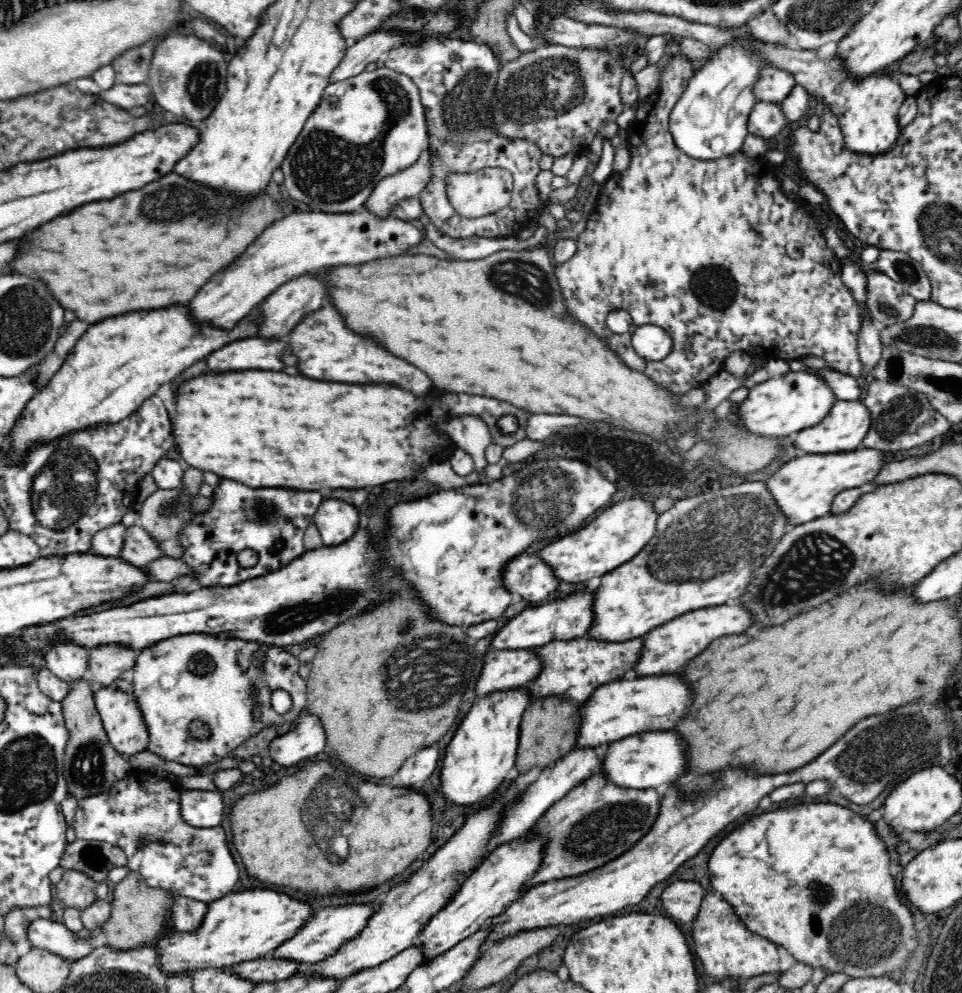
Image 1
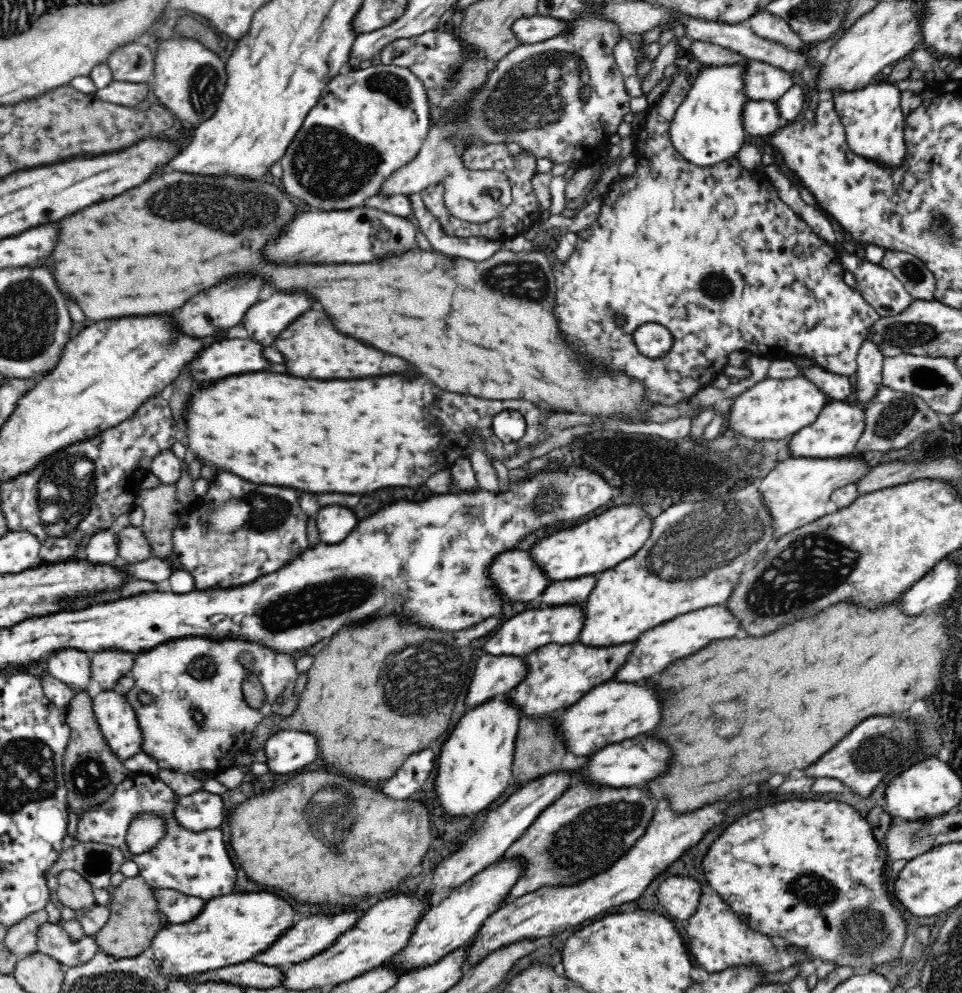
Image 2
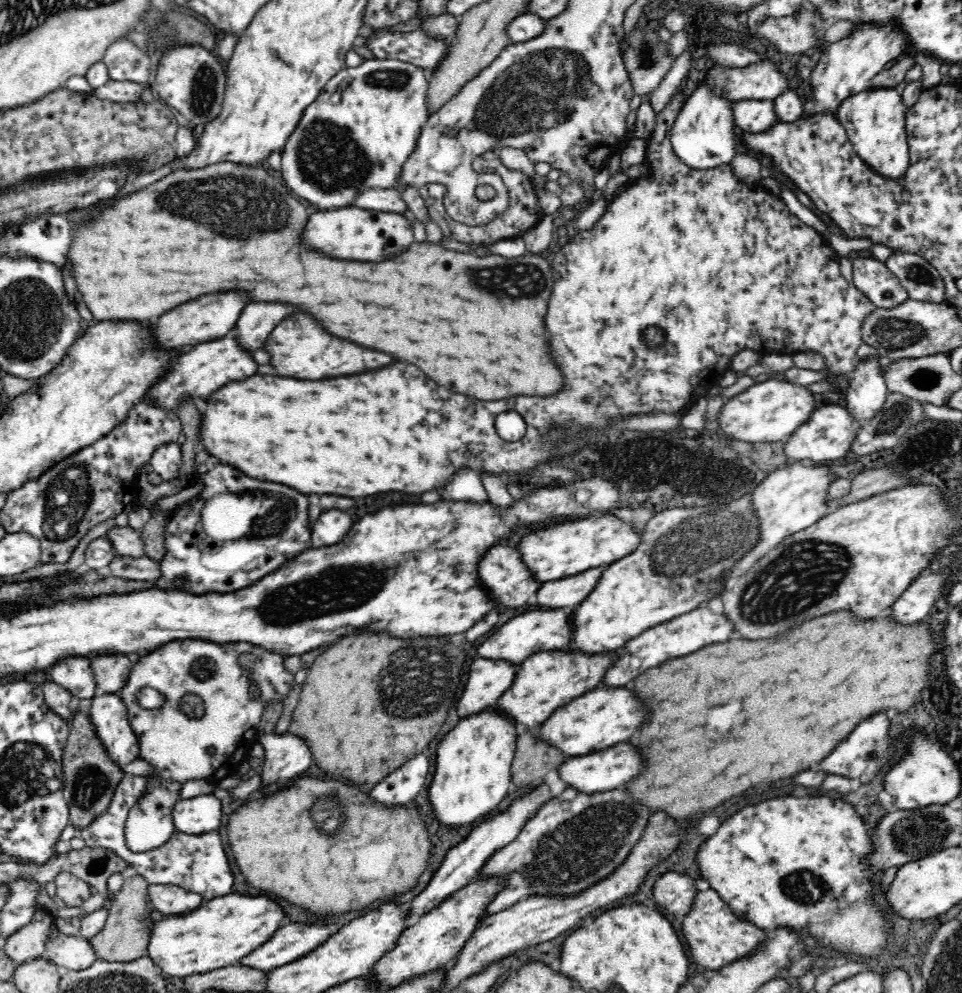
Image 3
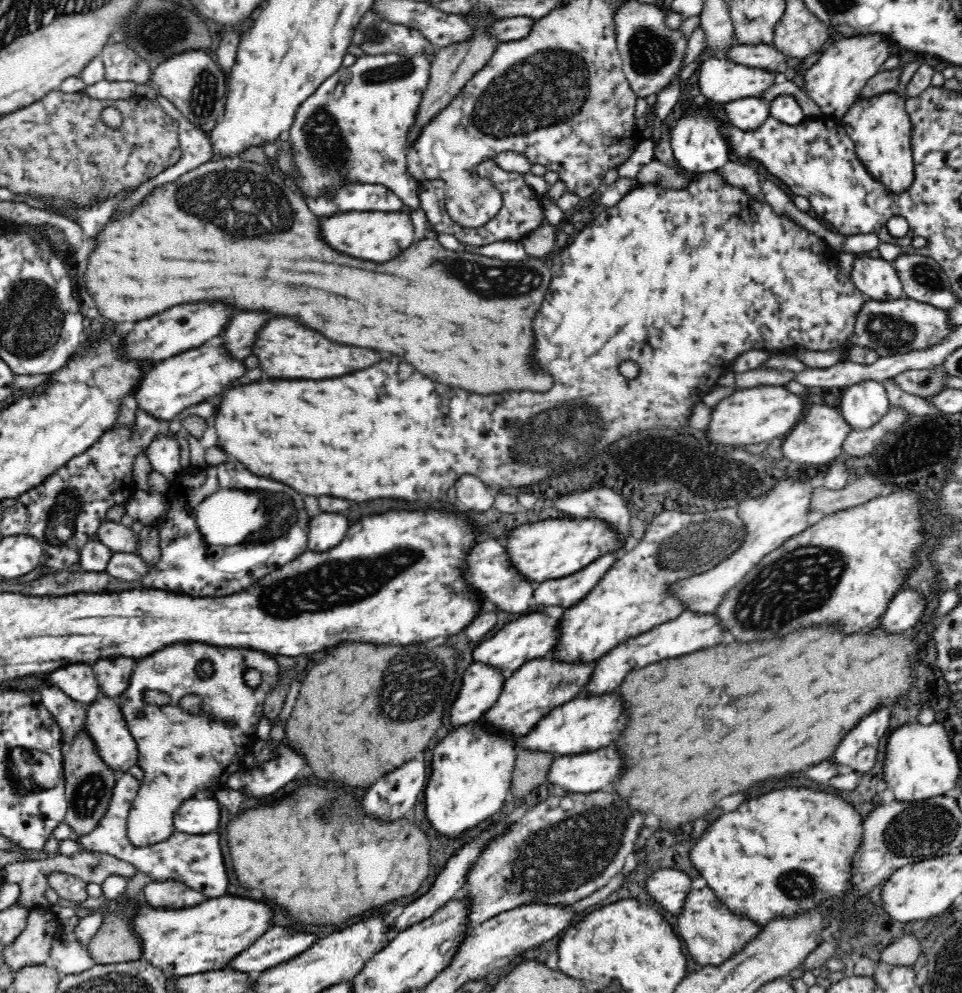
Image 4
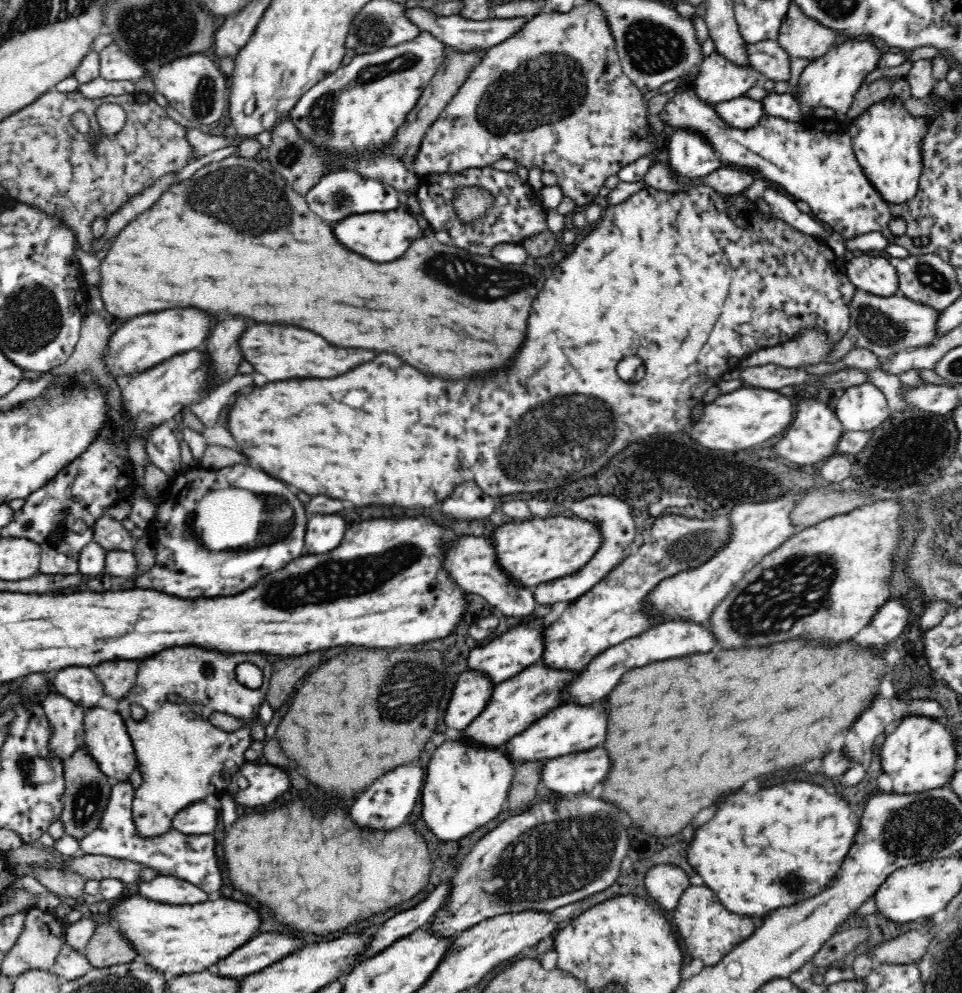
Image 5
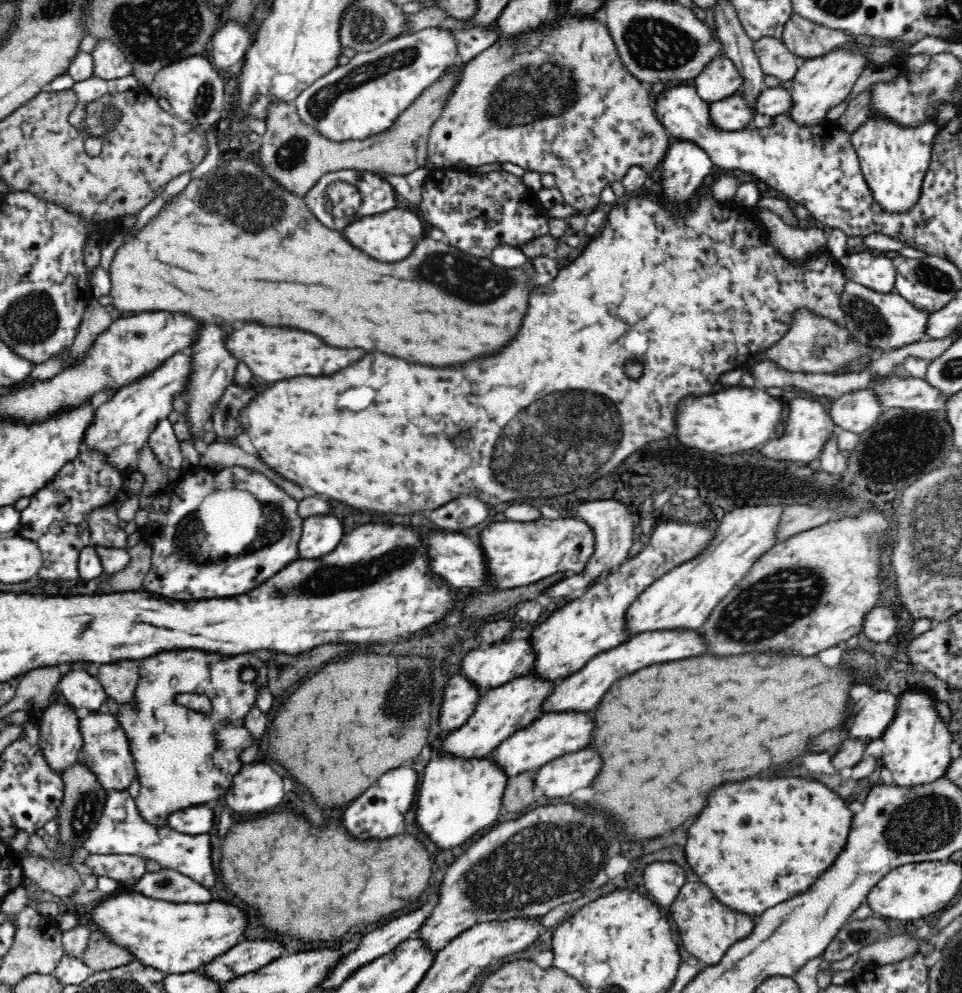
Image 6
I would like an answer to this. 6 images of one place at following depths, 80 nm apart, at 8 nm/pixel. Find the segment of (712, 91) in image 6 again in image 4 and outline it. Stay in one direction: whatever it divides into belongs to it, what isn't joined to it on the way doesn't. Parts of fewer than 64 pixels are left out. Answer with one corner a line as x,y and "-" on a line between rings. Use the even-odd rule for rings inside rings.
716,55
702,63
699,70
698,84
701,97
716,105
723,105
743,98
760,98
775,84
777,76
777,73
772,73
765,68
736,64
734,61
728,61
728,59
719,58

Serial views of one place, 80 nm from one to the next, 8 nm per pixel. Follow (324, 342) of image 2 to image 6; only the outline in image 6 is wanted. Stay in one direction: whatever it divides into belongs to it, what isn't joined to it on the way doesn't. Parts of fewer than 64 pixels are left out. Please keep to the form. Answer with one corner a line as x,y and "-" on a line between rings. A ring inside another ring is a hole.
246,324
240,330
232,330
226,344
231,353
240,358
240,362
246,362
256,376
268,382
288,380
294,376
328,376
362,360
366,354
360,348
332,348
310,332
294,328
272,328
260,324

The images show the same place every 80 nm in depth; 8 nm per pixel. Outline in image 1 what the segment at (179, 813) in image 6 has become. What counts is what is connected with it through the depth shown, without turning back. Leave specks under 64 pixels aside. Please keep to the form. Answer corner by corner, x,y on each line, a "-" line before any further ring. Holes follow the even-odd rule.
188,790
181,794
182,818
191,826
216,827
222,824
224,803
220,790

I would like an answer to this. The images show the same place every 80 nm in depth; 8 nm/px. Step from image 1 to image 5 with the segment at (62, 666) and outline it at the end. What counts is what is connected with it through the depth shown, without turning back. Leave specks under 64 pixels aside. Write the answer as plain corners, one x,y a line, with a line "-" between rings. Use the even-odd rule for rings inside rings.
70,666
52,672
56,690
70,701
92,708
105,695
104,687
91,667

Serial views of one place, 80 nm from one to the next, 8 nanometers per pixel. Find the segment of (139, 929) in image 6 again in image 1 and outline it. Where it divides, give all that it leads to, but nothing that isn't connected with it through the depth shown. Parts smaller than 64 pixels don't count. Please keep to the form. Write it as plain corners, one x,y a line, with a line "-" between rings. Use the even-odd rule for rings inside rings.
246,890
214,900
194,934
176,932
155,945
162,971
166,974
190,974
200,968
231,968
247,960
262,959
292,940
316,916
314,904
294,900
272,890

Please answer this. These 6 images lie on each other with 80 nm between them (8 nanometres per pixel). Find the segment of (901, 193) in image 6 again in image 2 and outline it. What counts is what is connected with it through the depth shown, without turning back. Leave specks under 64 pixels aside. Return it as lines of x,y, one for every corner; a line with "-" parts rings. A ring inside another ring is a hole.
872,82
854,91
830,91
834,108
845,128
845,139
856,154
898,166
904,160
906,118
901,109
901,91
896,83

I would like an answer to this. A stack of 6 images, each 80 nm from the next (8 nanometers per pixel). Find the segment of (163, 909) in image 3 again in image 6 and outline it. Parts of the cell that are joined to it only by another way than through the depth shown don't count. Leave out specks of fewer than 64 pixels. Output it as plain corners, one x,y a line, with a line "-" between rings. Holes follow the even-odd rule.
174,869
145,873
132,887
137,893
167,902
210,902
210,892

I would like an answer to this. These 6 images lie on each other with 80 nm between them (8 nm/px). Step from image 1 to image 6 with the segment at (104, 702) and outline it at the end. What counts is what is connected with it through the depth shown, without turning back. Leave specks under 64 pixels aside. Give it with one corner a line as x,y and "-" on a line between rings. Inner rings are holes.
90,711
90,714
80,720
81,733
84,739
80,752
80,761
84,763
107,790
128,788
137,776
134,757
129,749
129,740
117,716
113,713

